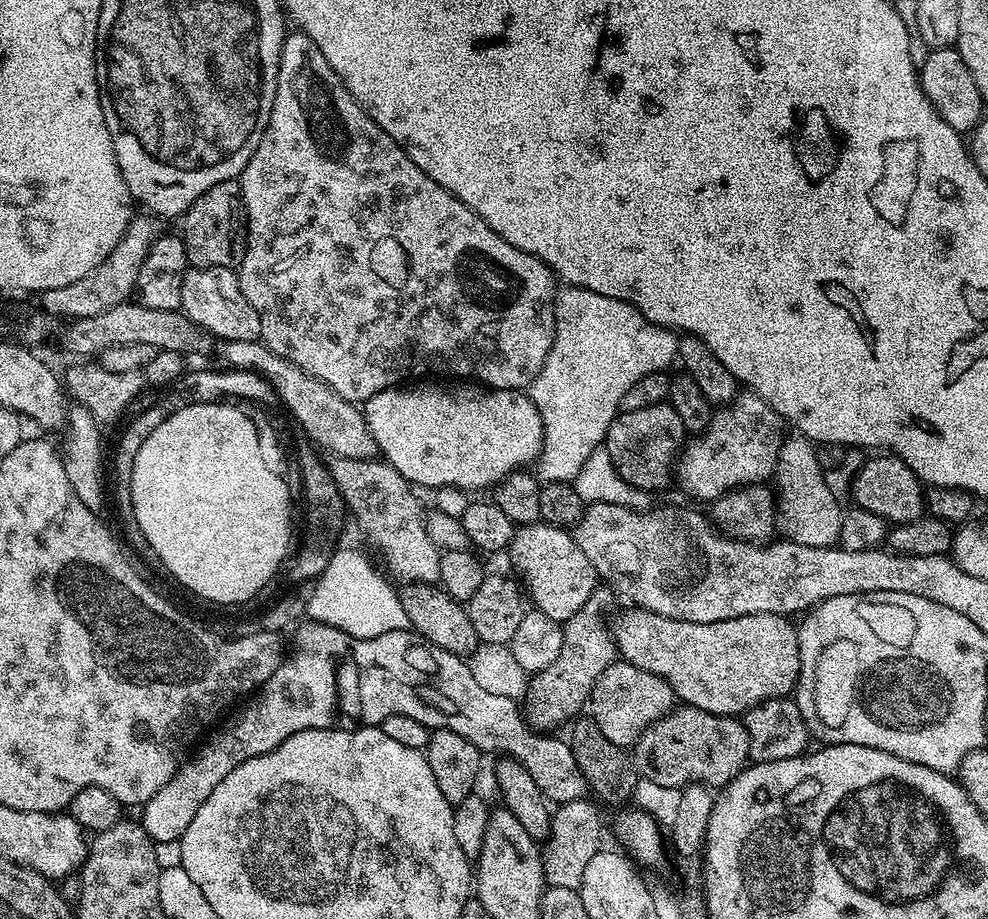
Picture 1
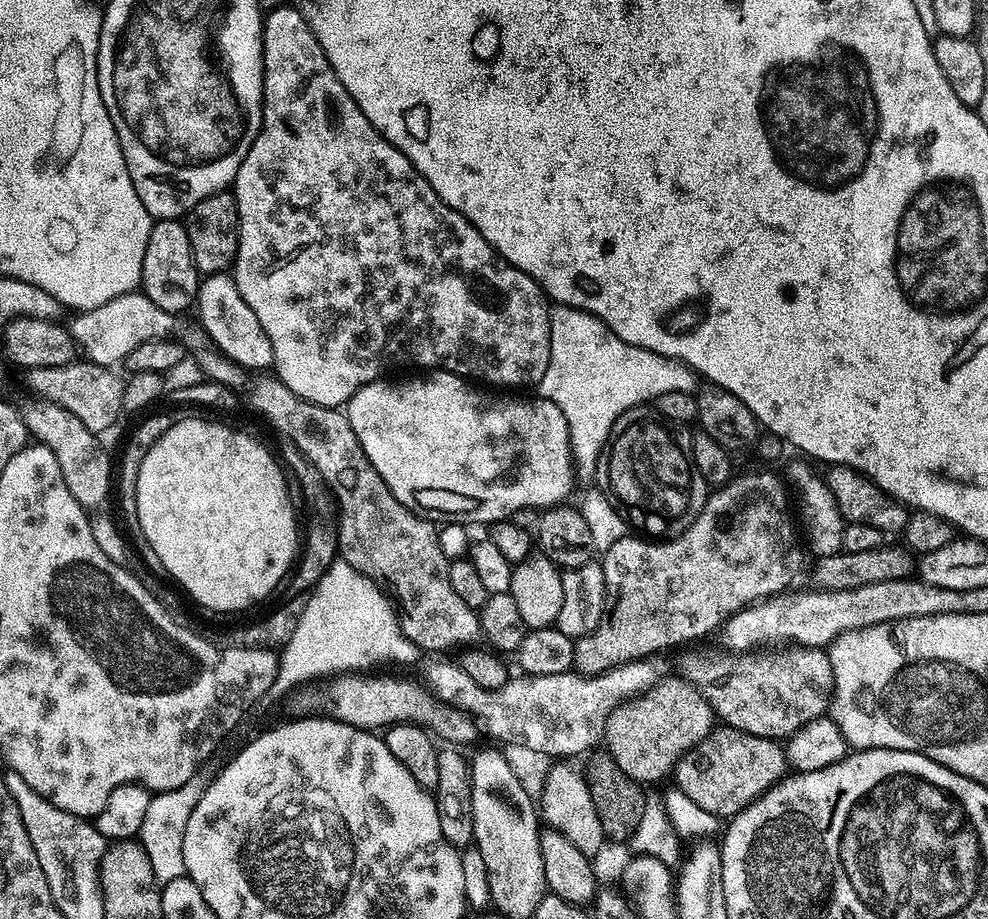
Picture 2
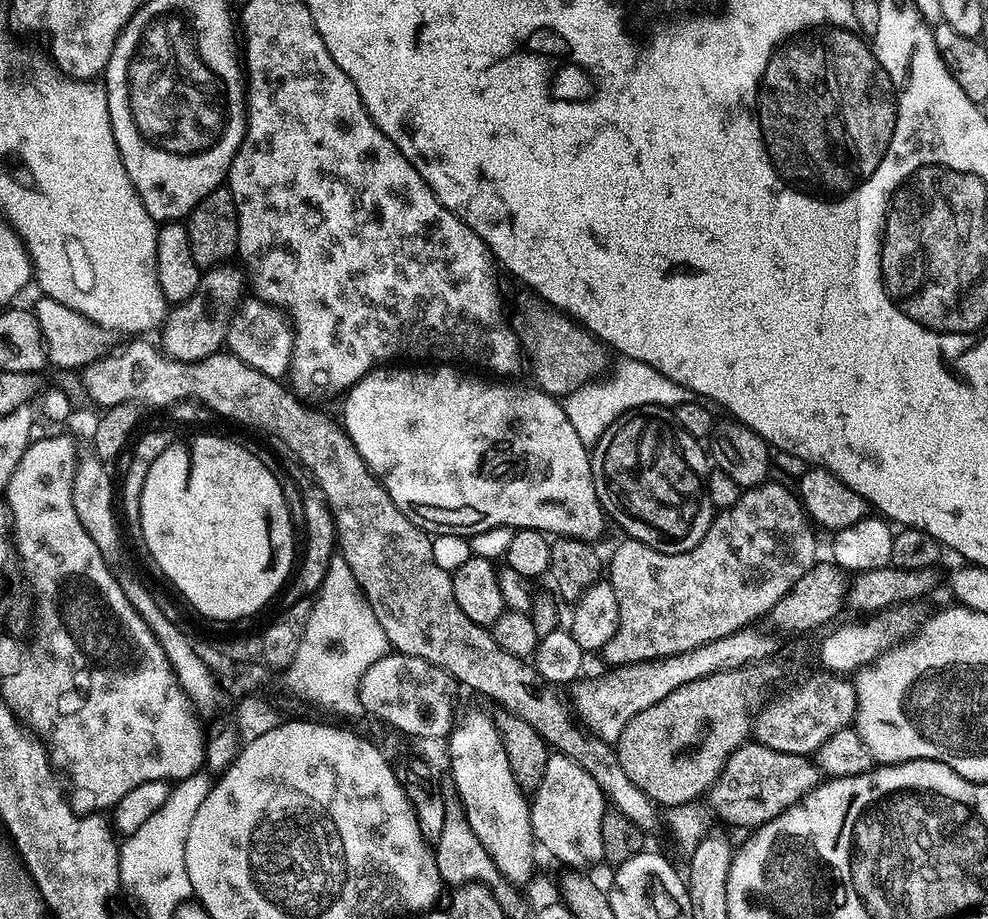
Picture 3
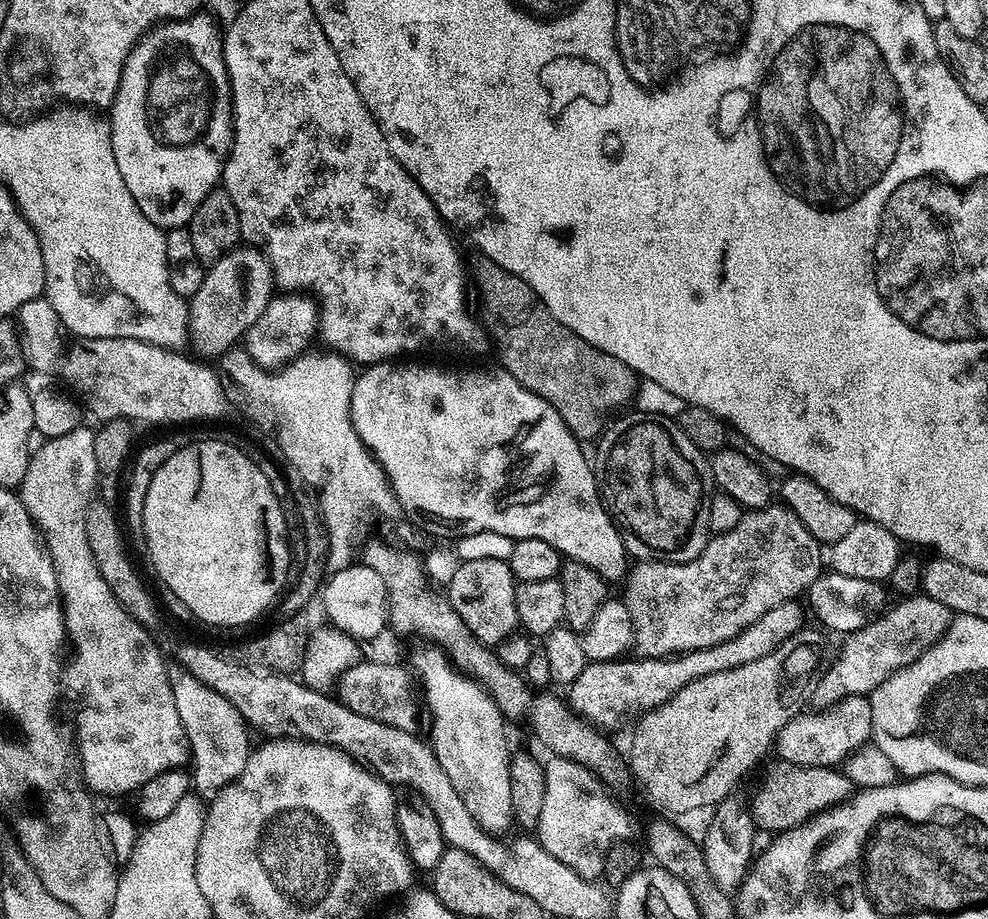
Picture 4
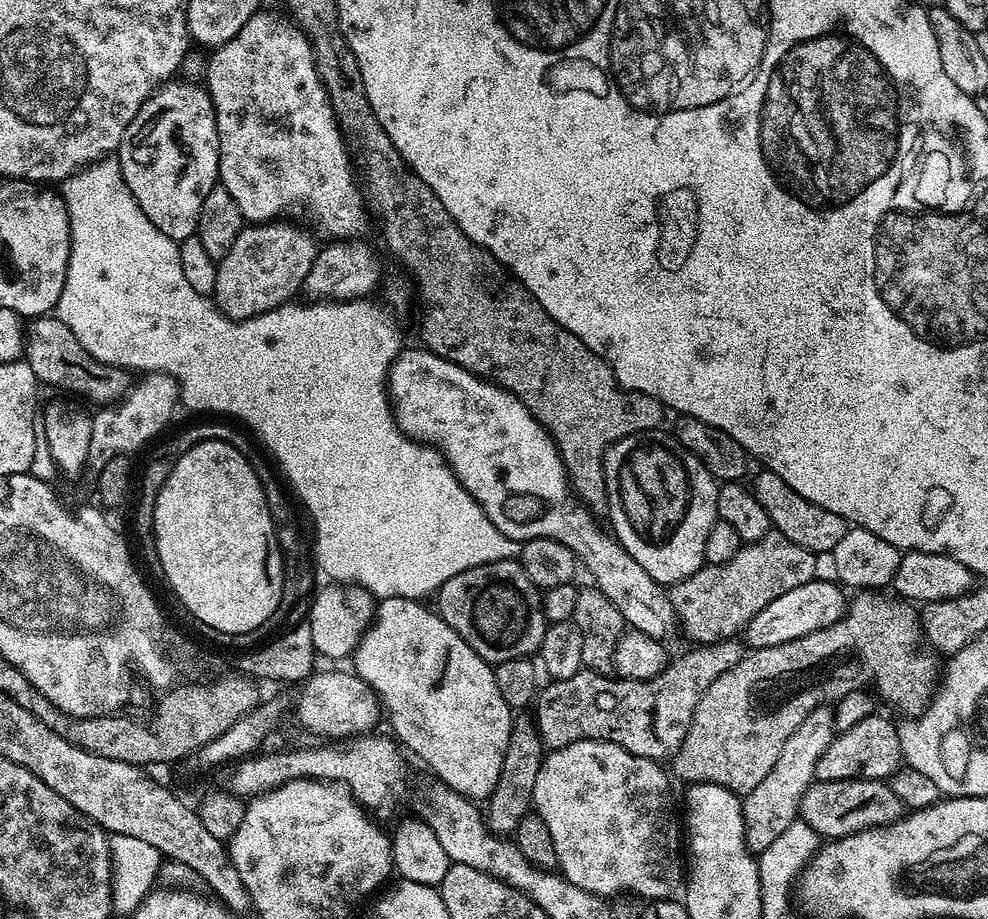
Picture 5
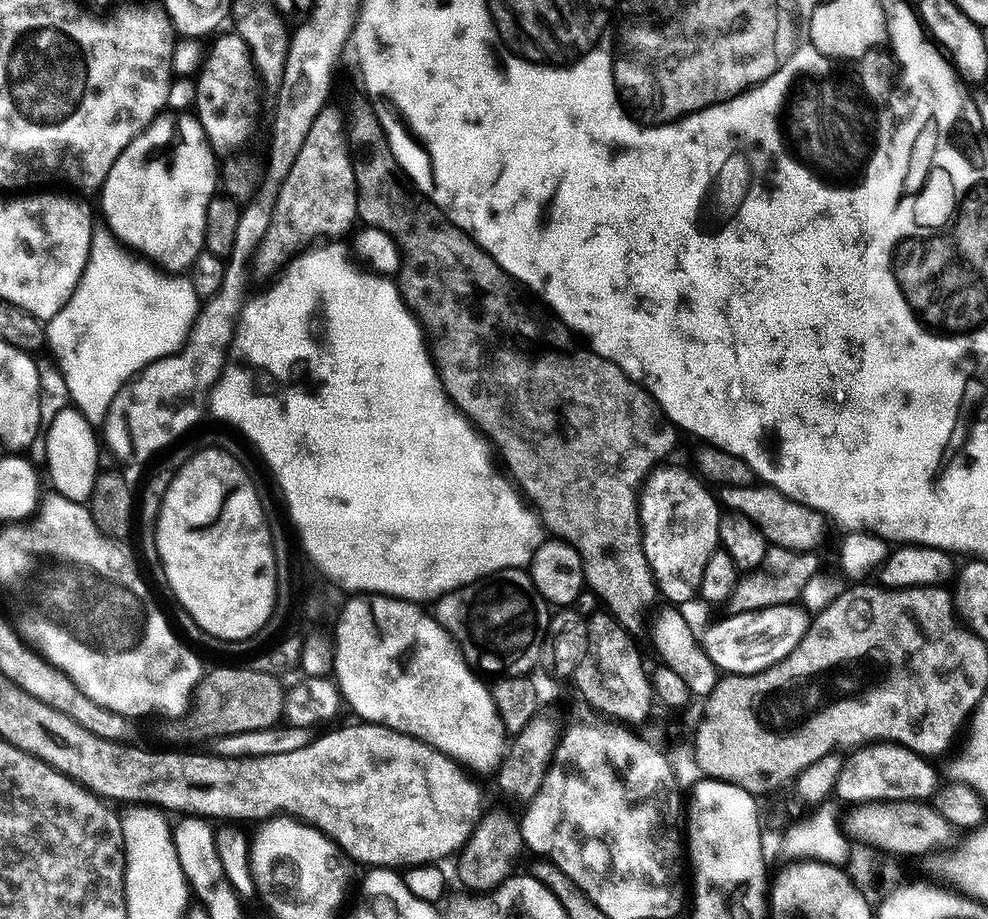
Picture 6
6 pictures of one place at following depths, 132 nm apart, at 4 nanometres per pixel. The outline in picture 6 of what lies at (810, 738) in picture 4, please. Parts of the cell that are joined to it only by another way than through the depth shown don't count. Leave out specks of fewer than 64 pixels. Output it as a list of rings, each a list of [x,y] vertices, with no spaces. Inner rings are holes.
[[[868,742],[857,747],[856,752],[834,776],[836,792],[852,804],[864,804],[870,800],[919,800],[927,801],[938,787],[936,772],[929,761],[918,753],[895,742]]]

